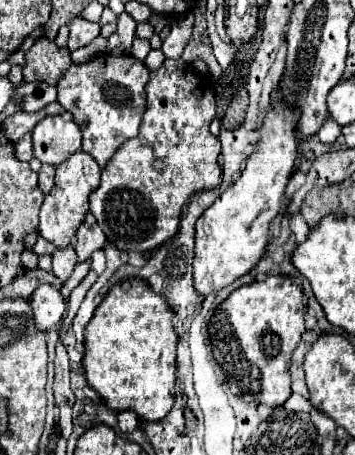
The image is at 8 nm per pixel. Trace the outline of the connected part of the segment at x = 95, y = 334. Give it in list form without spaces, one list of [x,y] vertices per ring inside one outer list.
[[[142,278],[114,284],[84,330],[86,380],[114,412],[132,410],[142,420],[162,420],[174,404],[176,344],[172,308]]]

